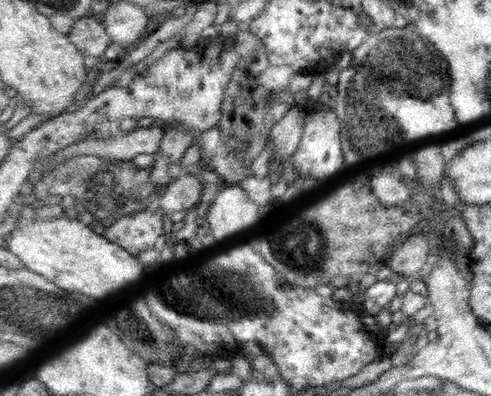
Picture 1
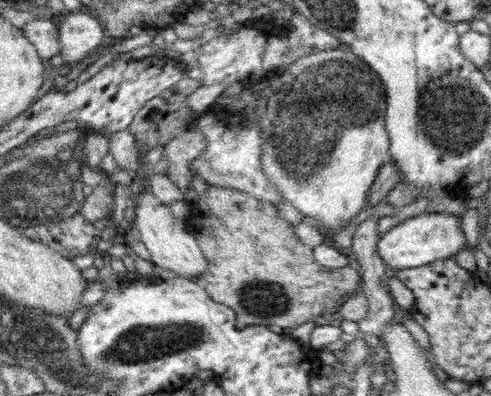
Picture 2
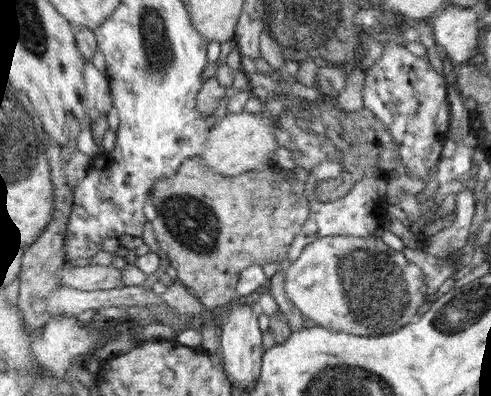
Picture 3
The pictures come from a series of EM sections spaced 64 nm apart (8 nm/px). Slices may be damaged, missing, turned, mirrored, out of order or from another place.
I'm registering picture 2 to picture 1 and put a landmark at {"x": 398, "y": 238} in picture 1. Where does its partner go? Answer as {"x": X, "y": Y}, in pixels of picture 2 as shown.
{"x": 341, "y": 291}

